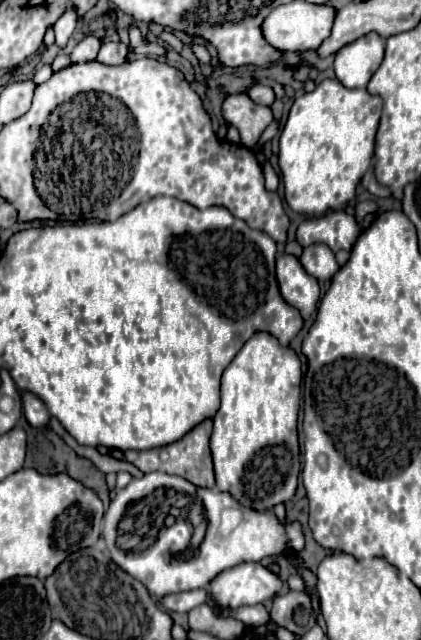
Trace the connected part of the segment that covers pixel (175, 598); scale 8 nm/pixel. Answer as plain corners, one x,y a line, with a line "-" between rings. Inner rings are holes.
204,589
174,593
174,595
168,595
168,597
160,599
160,603
162,603
166,609
178,611
178,613
186,613
186,611
194,609
196,605
202,605
204,601
206,601
206,591
204,591

